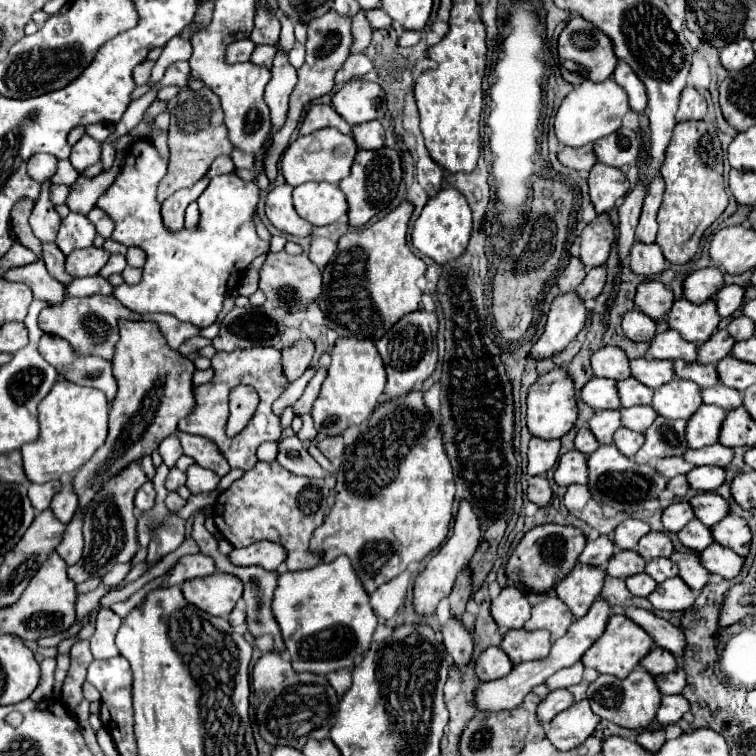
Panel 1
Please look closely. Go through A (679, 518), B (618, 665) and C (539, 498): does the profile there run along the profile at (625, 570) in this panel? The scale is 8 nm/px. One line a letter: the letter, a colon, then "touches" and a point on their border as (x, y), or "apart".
A: apart
B: apart
C: apart

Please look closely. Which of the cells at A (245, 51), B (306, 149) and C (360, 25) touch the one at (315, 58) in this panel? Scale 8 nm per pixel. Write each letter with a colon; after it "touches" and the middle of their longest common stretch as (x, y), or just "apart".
A: apart
B: touches (283, 154)
C: touches (352, 35)

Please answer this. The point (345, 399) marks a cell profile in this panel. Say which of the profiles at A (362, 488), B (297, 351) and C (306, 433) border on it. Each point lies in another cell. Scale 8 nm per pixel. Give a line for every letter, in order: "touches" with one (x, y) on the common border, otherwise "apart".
A: touches (367, 418)
B: apart
C: touches (313, 424)

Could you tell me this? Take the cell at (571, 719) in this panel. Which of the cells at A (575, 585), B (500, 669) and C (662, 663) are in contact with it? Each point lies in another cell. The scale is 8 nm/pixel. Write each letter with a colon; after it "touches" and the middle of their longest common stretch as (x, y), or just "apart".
A: apart
B: apart
C: apart

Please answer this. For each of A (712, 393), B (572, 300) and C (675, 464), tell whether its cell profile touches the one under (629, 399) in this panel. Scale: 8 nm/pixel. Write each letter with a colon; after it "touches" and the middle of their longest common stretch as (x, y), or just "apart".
A: apart
B: apart
C: apart

